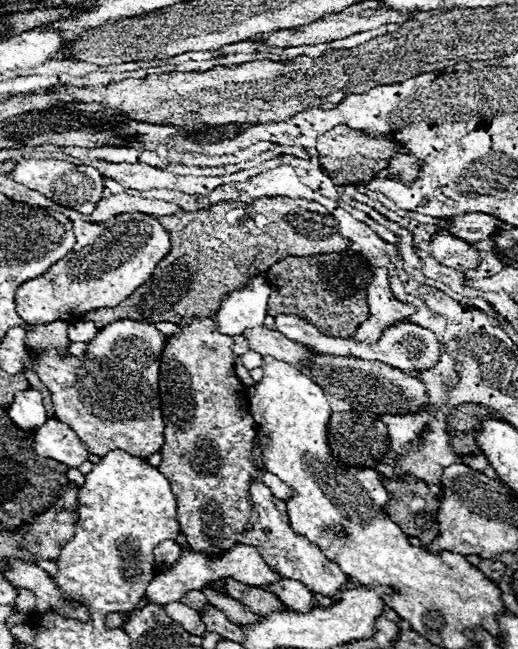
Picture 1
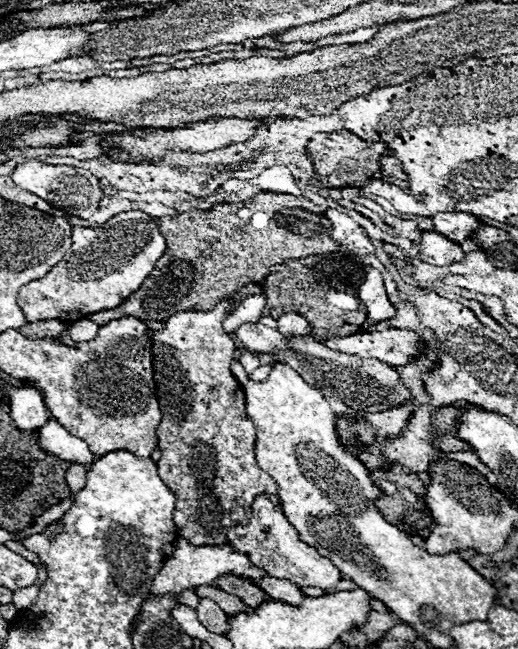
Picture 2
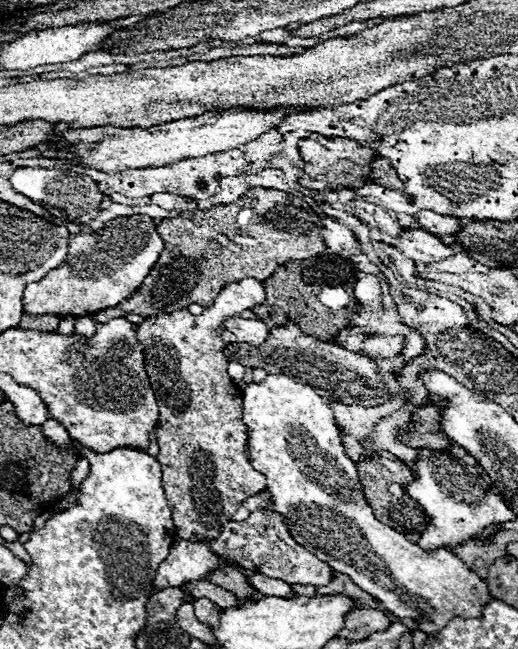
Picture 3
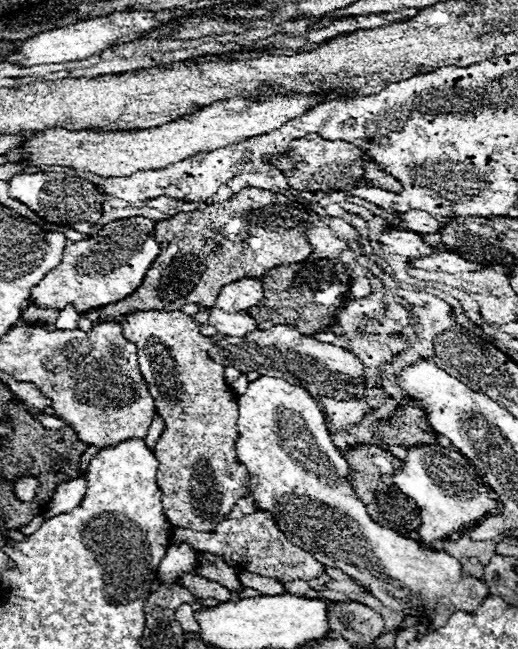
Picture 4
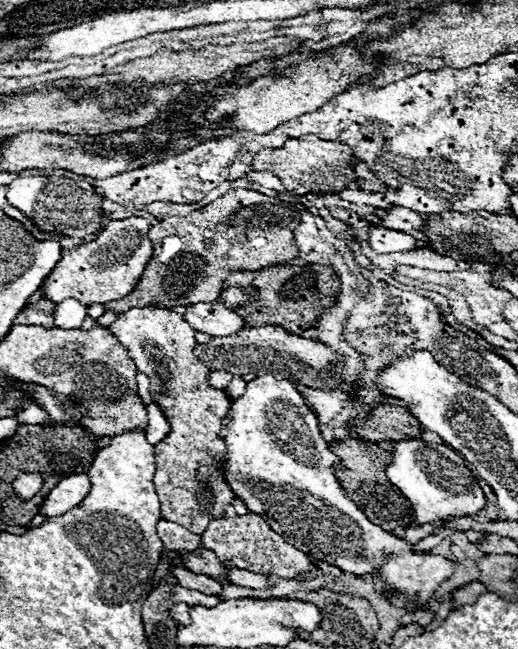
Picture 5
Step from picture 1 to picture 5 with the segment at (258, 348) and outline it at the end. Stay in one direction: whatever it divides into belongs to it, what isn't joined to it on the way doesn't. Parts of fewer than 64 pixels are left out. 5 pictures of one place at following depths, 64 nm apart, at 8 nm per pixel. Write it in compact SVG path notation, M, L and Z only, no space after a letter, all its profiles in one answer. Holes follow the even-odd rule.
M218 302L192 304L182 316L196 332L208 336L230 336L232 332L244 330L244 320Z

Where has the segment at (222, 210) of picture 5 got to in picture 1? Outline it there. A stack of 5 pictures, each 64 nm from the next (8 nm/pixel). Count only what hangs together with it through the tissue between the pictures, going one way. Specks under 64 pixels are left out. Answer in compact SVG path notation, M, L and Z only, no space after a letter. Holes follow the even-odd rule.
M264 196L254 204L220 202L208 212L176 212L162 216L160 224L170 232L172 248L154 268L152 276L116 308L100 308L84 314L98 328L114 320L178 322L180 318L210 316L234 290L246 286L252 276L266 278L270 266L284 256L310 256L318 252L346 250L348 240L338 234L338 222L326 208L312 200Z

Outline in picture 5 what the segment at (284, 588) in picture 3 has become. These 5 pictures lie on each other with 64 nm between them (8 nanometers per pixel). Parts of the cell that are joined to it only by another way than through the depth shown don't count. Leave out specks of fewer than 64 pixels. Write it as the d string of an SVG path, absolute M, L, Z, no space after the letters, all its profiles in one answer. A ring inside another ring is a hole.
M228 568L228 580L232 584L238 584L238 586L248 586L248 588L268 588L270 582L266 580L264 574L256 574L256 572L250 572L250 570L242 570L242 568Z

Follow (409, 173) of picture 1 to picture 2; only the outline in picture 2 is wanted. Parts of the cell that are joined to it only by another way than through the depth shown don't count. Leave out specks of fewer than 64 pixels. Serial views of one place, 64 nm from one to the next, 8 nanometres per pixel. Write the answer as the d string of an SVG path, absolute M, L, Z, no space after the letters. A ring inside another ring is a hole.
M384 156L384 158L380 160L380 174L382 174L382 176L394 176L394 178L406 180L406 174L402 172L400 160L396 160L394 156Z

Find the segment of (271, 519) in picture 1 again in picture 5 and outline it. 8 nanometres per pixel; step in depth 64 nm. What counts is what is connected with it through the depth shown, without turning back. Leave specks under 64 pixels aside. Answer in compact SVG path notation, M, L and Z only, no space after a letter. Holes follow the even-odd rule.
M248 512L244 516L234 516L234 518L228 518L228 520L226 518L216 518L202 532L204 546L208 550L216 550L214 554L224 564L244 568L244 570L252 570L256 574L266 574L266 576L274 574L278 578L296 578L300 572L310 572L314 568L314 562L304 552L300 552L298 548L288 544L282 536L278 536L276 532L266 528L264 522L262 522L262 526L256 524L256 522L258 520L256 520L254 512ZM256 538L262 538L262 542L256 542Z

